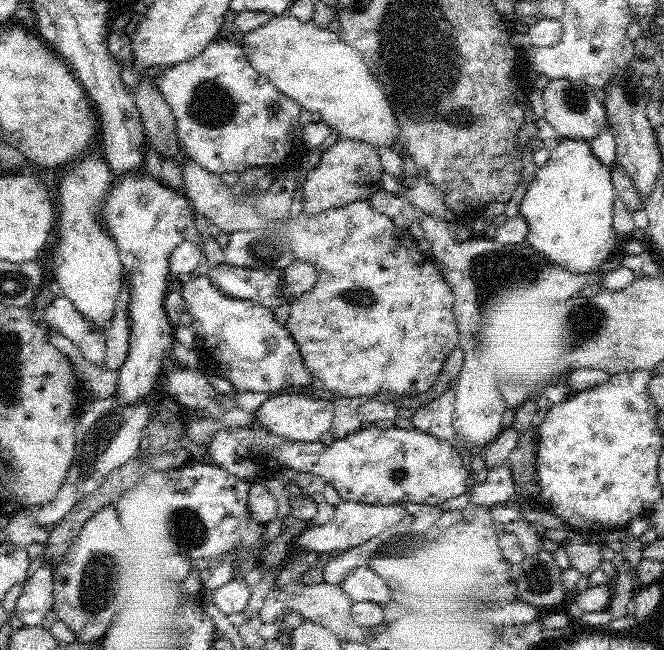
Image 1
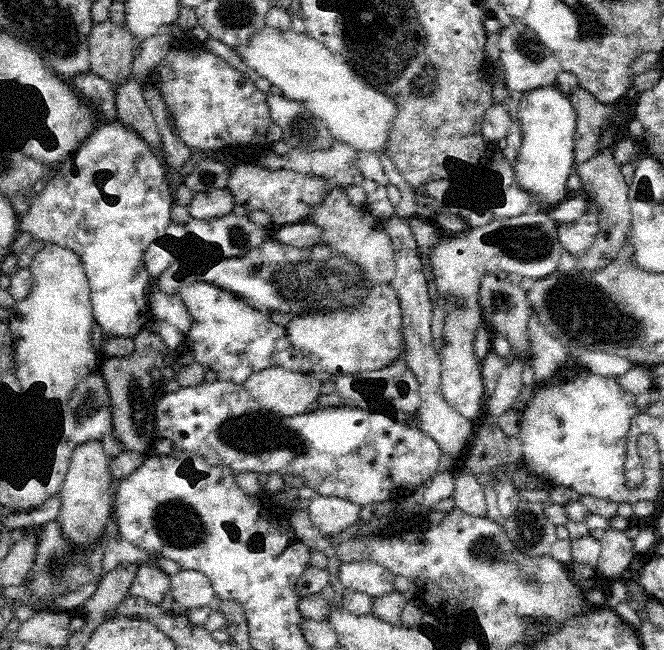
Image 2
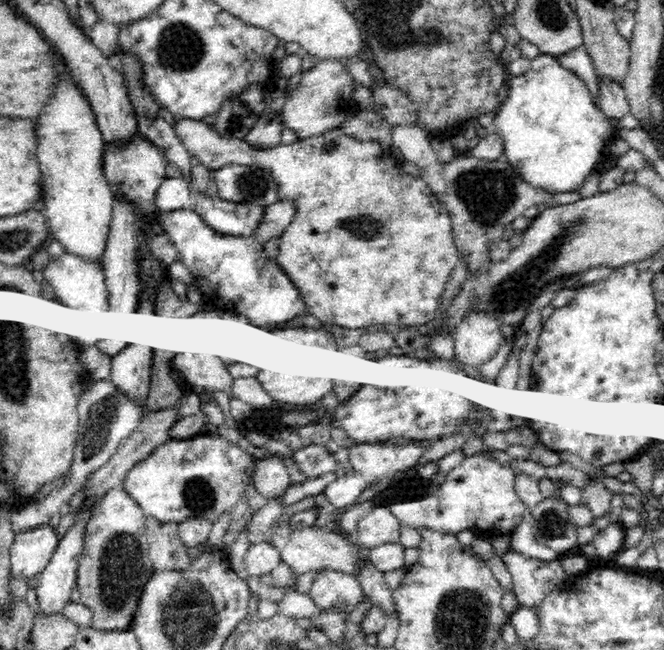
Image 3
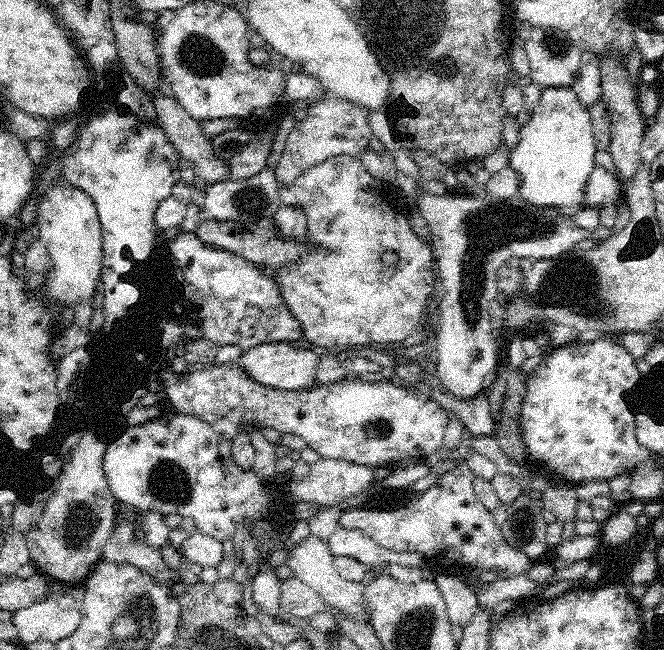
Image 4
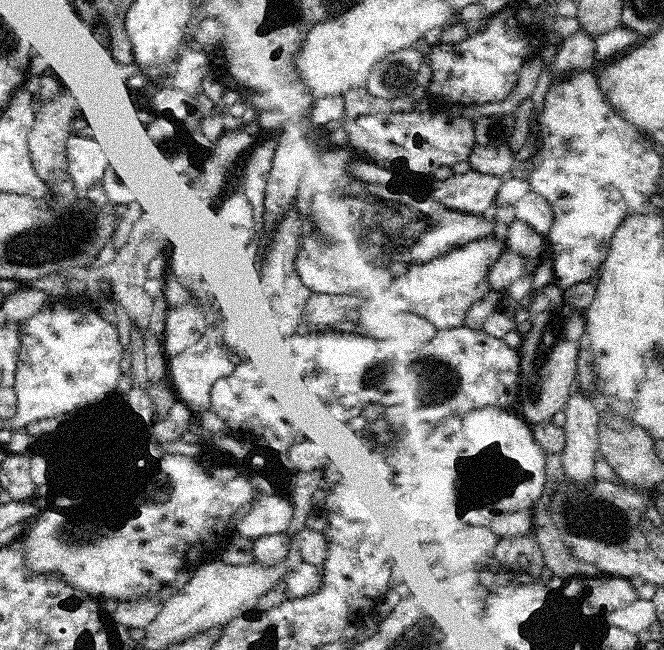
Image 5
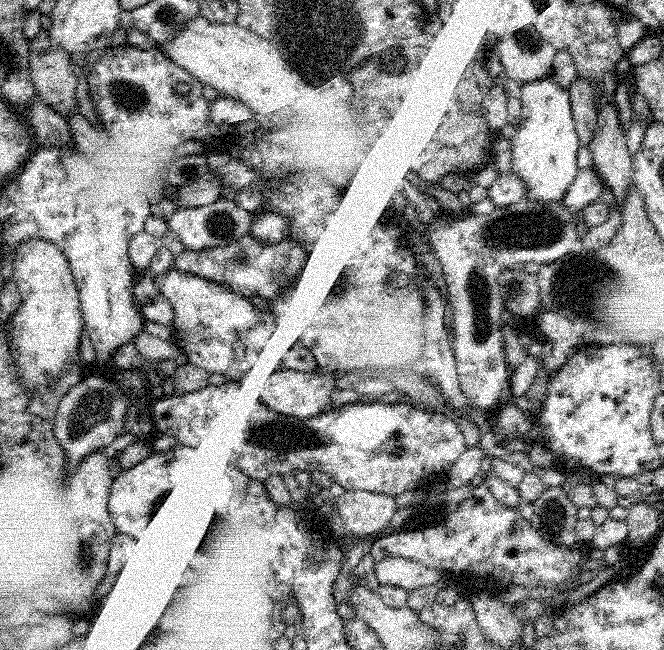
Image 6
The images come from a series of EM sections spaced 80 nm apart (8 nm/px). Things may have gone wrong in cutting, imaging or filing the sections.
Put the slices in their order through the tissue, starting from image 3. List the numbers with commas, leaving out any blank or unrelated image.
3, 1, 4, 6, 2, 5

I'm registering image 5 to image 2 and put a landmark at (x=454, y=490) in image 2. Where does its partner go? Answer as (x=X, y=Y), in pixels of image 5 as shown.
(x=188, y=422)

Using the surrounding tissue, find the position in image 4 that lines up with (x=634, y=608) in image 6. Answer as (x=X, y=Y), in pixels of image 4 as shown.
(x=601, y=619)

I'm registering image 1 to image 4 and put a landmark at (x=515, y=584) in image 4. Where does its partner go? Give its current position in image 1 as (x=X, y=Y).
(x=537, y=630)

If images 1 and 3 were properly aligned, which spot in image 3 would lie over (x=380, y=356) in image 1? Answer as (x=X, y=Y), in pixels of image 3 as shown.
(x=378, y=286)

